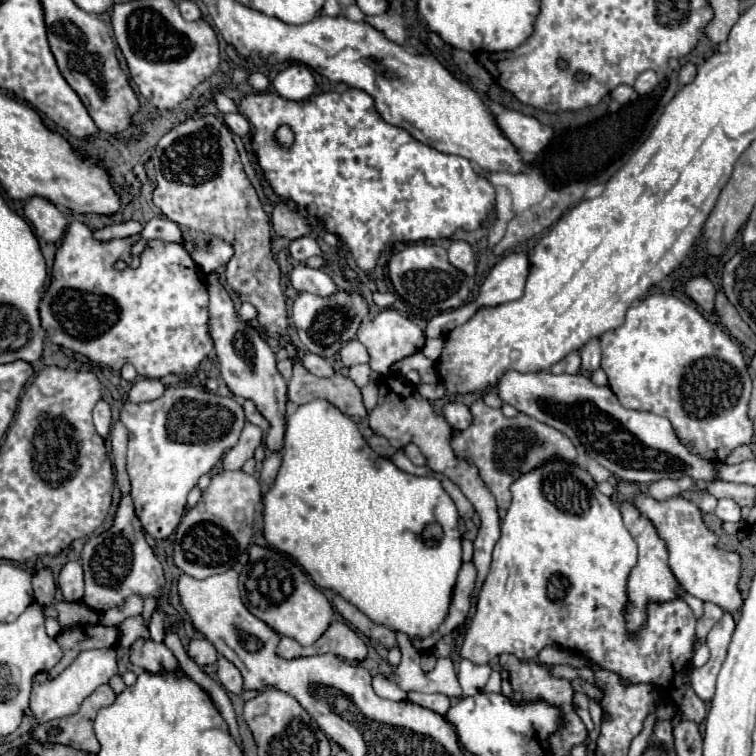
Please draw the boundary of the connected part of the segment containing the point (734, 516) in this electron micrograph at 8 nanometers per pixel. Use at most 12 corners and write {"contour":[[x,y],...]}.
{"contour":[[720,499],[716,515],[722,521],[740,521],[740,507]]}

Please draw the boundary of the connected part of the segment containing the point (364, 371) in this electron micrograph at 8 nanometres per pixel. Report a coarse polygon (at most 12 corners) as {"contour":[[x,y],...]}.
{"contour":[[368,365],[350,367],[348,377],[356,387],[364,387],[370,381],[372,369]]}

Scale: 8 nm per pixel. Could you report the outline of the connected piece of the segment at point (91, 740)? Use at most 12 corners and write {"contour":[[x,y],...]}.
{"contour":[[102,685],[84,699],[78,713],[40,723],[32,735],[86,753],[100,745],[92,721],[116,693]]}

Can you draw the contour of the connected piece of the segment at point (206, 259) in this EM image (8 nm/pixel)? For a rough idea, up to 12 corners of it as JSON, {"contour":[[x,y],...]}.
{"contour":[[220,239],[200,249],[186,241],[190,257],[204,273],[222,267],[234,253]]}

